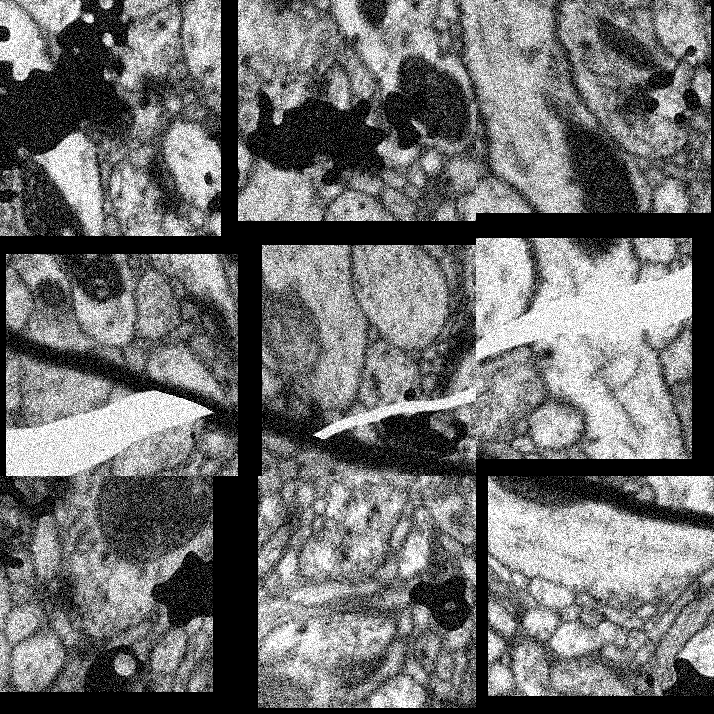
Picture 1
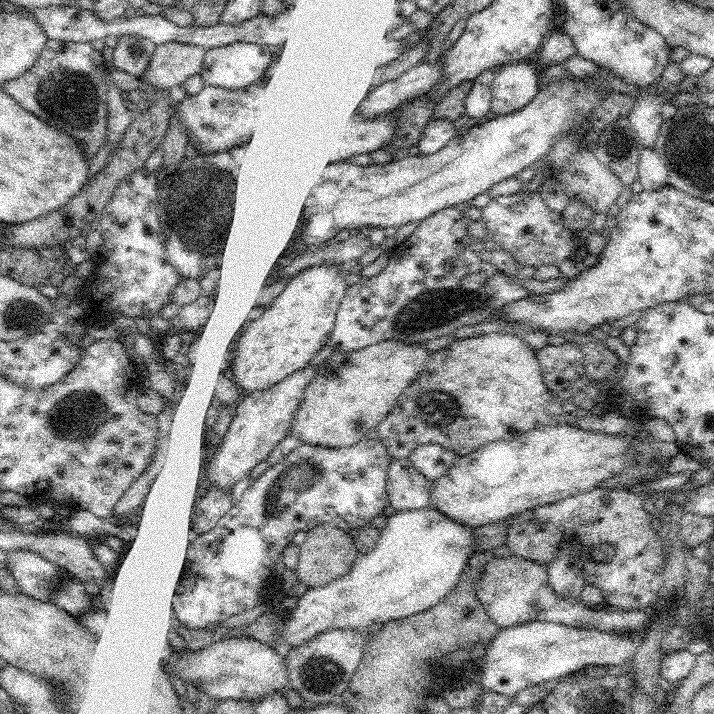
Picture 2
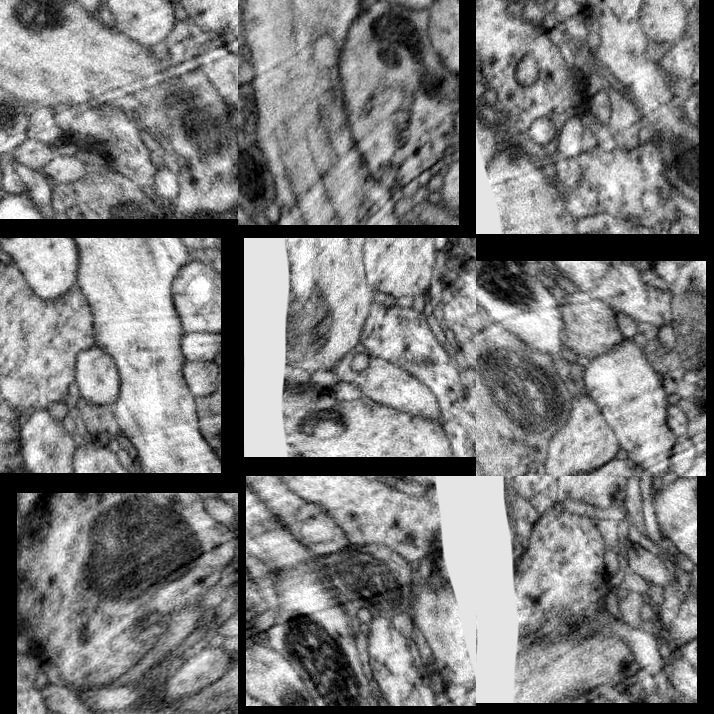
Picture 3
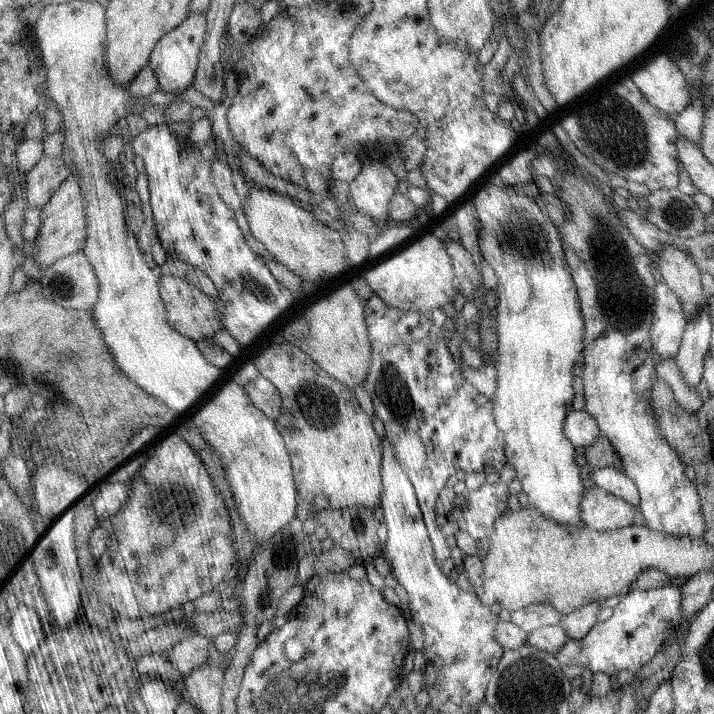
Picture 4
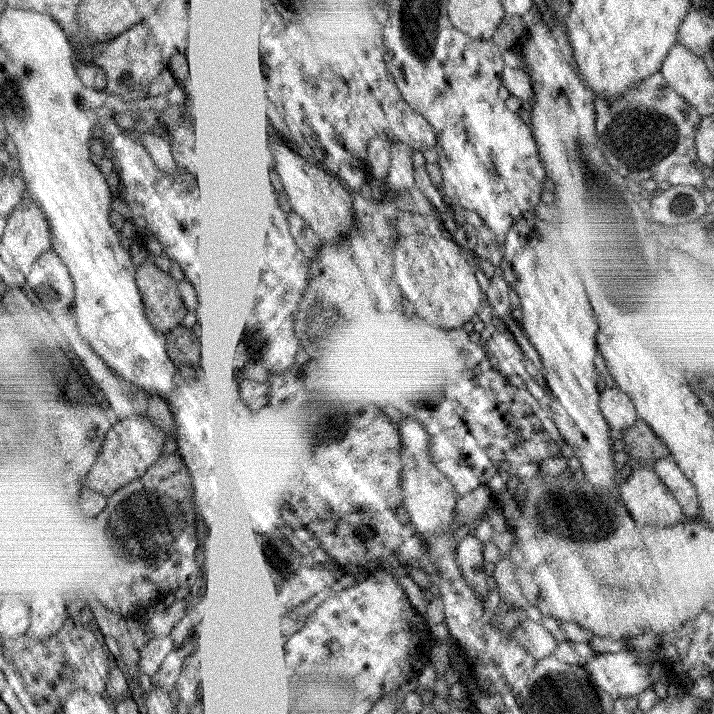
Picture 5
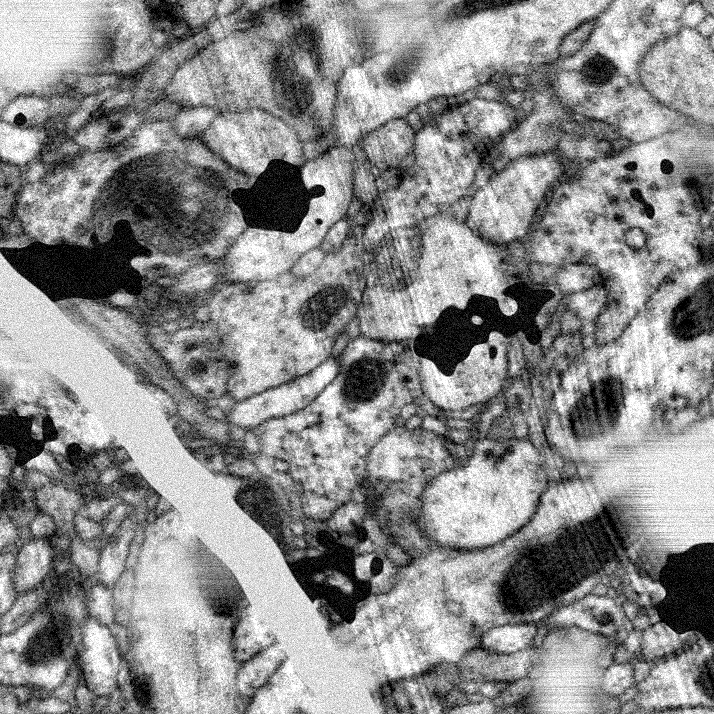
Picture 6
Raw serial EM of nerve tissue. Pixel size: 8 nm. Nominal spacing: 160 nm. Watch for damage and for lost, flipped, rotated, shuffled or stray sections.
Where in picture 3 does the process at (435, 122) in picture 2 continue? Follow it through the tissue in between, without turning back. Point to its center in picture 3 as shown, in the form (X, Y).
(98, 381)

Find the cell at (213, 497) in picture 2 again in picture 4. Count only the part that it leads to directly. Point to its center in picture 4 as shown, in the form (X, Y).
(230, 186)

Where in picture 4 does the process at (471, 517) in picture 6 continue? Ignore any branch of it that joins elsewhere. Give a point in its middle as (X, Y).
(539, 322)

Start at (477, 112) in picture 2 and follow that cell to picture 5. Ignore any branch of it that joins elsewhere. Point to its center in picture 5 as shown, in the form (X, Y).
(667, 470)

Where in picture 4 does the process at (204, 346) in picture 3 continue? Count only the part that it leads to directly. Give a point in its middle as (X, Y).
(669, 323)

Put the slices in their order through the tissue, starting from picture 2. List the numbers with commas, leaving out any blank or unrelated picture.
2, 4, 5, 6, 1, 3

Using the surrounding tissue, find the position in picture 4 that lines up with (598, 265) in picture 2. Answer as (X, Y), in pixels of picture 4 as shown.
(442, 572)

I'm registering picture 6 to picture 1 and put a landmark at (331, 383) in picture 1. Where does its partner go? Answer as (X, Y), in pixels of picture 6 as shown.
(379, 303)

